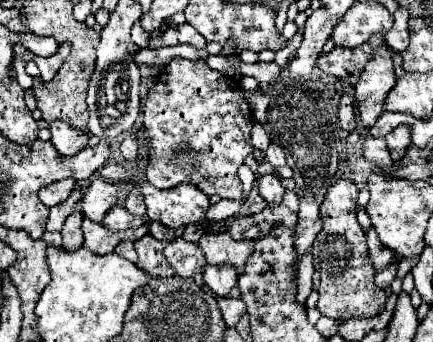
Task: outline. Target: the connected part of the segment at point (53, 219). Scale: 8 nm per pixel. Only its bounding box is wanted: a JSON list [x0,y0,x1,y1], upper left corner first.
[47,186,83,230]

